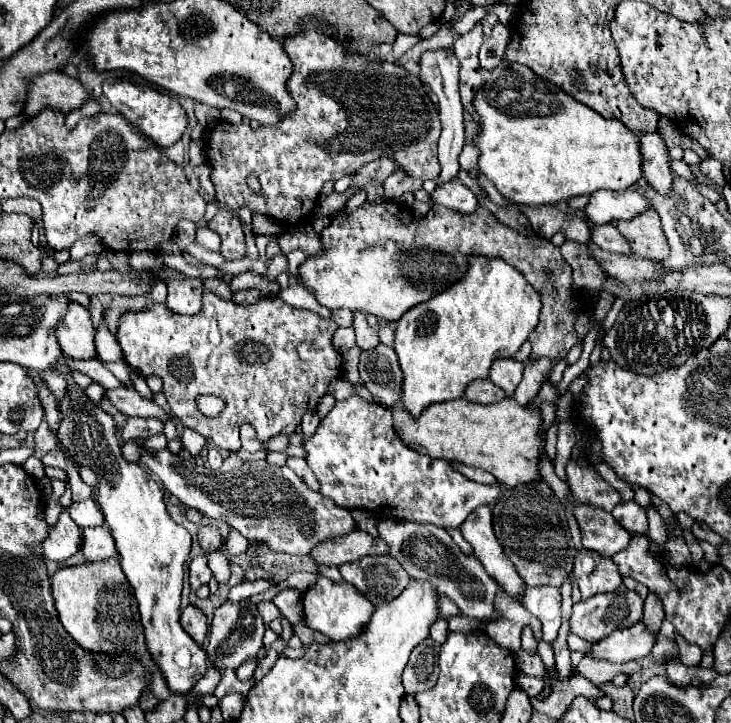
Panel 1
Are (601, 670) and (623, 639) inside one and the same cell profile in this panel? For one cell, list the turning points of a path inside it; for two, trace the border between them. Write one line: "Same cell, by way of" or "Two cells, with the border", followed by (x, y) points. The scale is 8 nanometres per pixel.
Two cells, with the border (587, 655), (591, 656), (593, 659), (596, 659), (597, 661), (608, 661), (611, 663), (621, 664), (636, 661)

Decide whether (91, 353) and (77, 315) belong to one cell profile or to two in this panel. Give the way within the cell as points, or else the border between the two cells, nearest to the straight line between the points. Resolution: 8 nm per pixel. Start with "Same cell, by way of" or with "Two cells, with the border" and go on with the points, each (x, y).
Same cell, by way of (76, 333)

